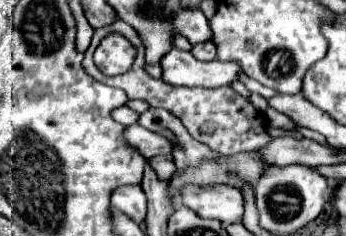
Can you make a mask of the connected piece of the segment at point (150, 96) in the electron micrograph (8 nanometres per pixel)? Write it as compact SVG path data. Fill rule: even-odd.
M117 21L113 27L107 29L99 29L93 35L93 41L89 45L89 49L85 51L85 59L83 59L83 69L99 83L107 83L111 87L123 89L125 95L129 99L143 99L147 101L151 107L163 107L171 113L175 113L183 125L187 127L189 135L201 143L205 143L207 147L211 147L213 151L221 153L221 155L235 155L241 151L257 151L259 147L267 145L271 141L271 137L265 133L267 121L265 115L261 111L257 111L249 101L245 101L235 89L231 87L217 87L217 89L203 89L203 87L171 87L169 83L163 83L163 79L153 79L147 71L145 71L145 47L139 39L139 35L133 31L131 25ZM108 33L121 33L125 35L125 39L129 39L133 43L133 47L137 49L137 57L133 67L119 75L119 77L107 77L103 75L95 63L93 63L93 51L99 45L100 41Z

